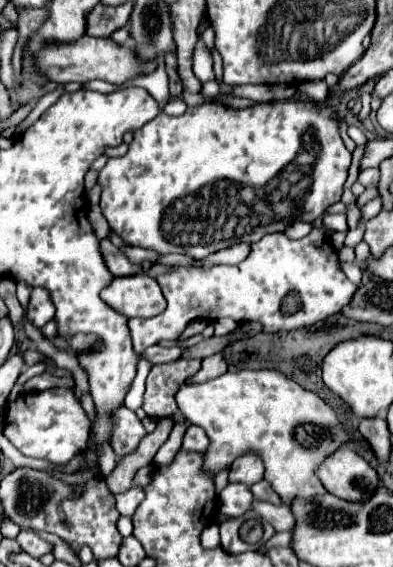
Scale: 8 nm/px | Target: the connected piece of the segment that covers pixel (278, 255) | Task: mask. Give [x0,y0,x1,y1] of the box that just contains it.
[128,213,356,353]

